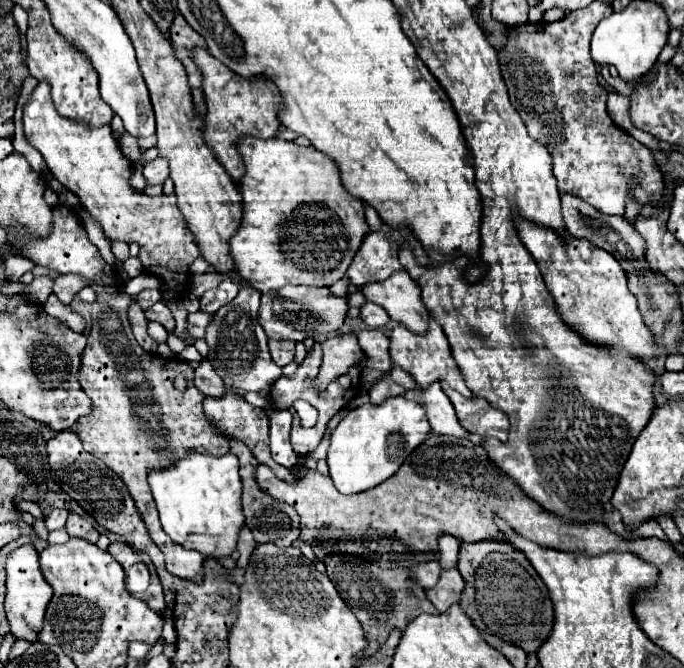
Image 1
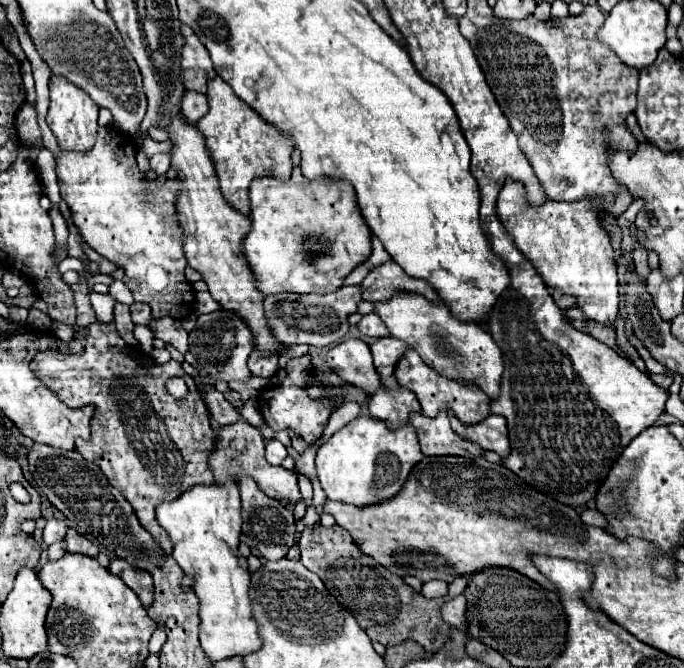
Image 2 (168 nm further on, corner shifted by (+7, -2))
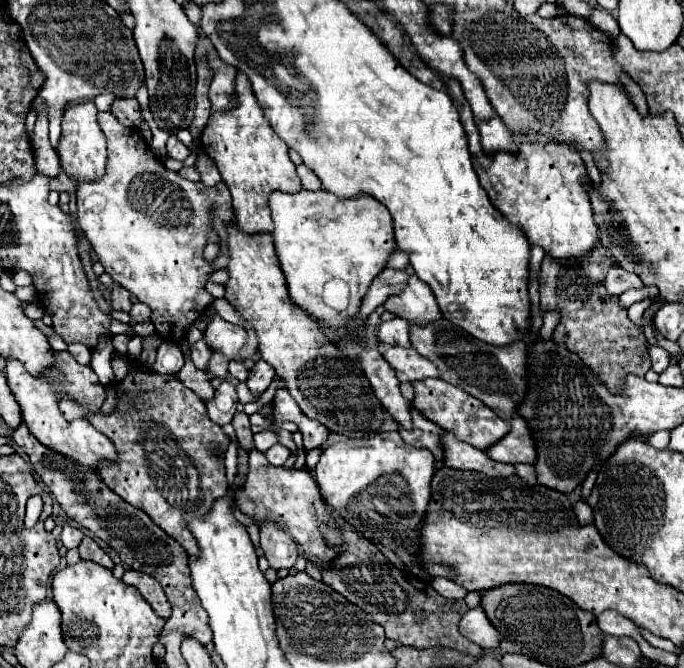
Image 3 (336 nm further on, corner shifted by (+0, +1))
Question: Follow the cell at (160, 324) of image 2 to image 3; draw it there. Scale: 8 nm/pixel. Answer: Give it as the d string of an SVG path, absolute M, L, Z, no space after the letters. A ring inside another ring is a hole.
M207 346L207 348L191 348L191 360L193 360L193 364L199 368L199 370L207 370L207 364L209 364L209 360L211 360L211 348Z

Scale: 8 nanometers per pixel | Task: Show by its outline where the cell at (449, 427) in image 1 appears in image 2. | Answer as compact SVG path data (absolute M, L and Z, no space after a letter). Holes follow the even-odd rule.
M444 411L436 417L412 413L410 425L418 431L424 455L482 455L482 449L476 443L466 441L452 431L450 419Z

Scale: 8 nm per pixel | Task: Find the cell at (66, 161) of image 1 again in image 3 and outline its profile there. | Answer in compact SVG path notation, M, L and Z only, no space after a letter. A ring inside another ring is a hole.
M110 111L99 112L98 121L107 140L109 158L101 182L79 184L79 228L113 282L151 308L155 332L167 342L181 342L189 326L213 302L213 296L205 292L209 274L229 262L221 248L221 256L209 264L203 258L203 248L209 230L221 236L223 246L227 244L227 222L233 222L231 194L223 182L207 188L203 182L189 182L167 170L141 138L141 132L119 124ZM209 208L219 210L213 224L209 224Z

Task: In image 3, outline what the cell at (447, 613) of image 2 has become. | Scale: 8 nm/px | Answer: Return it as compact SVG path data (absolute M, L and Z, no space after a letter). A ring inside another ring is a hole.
M481 606L469 610L461 618L459 630L463 632L463 636L467 636L471 642L475 642L481 648L487 648L487 650L493 650L493 648L497 650L499 648L501 636L499 636L499 632L495 632L493 624L487 620L487 616L485 616Z

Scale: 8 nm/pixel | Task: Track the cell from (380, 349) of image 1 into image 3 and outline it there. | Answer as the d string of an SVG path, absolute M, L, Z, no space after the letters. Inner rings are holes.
M389 346L383 356L397 370L397 376L401 382L439 378L439 370L435 368L435 364L431 364L427 358L419 356L419 352L415 352L413 348Z

